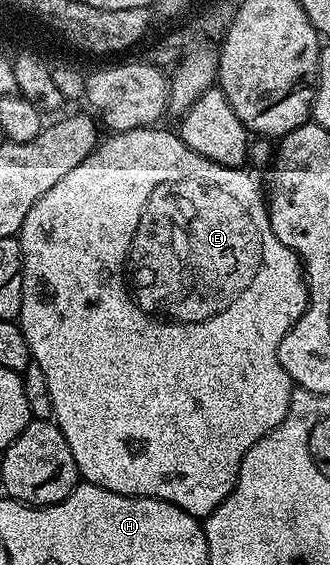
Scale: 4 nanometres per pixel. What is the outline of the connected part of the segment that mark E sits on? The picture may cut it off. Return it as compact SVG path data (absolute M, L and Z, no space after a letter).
M161 128L123 130L114 133L106 142L104 139L97 149L87 156L87 160L83 160L83 164L79 164L79 168L71 168L71 172L67 172L67 176L63 176L63 180L59 180L59 184L55 184L55 188L51 188L51 192L43 192L43 196L39 196L39 200L35 200L31 212L27 212L27 220L23 220L19 231L21 251L23 252L23 308L19 325L21 331L27 336L27 344L33 353L33 361L39 364L39 368L43 368L43 376L47 380L47 388L53 405L52 417L55 419L57 427L63 432L67 444L71 444L71 452L75 456L78 475L84 481L90 482L92 486L101 486L104 490L110 490L123 496L162 498L165 502L175 504L180 510L190 514L192 518L204 520L211 512L215 512L215 508L219 508L219 504L223 504L223 500L232 492L233 485L237 483L237 473L245 453L260 438L267 436L267 432L275 429L287 416L291 392L295 386L290 382L289 374L283 368L283 364L279 364L279 344L283 344L283 336L287 336L289 329L298 322L301 313L308 306L309 288L303 273L301 259L297 257L294 250L281 243L279 236L275 236L275 232L271 228L269 207L266 195L263 193L262 179L260 182L255 175L248 174L248 169L245 168L215 164L211 160L199 156L199 152L187 148L184 140L174 131L172 134L169 130L157 129Z

